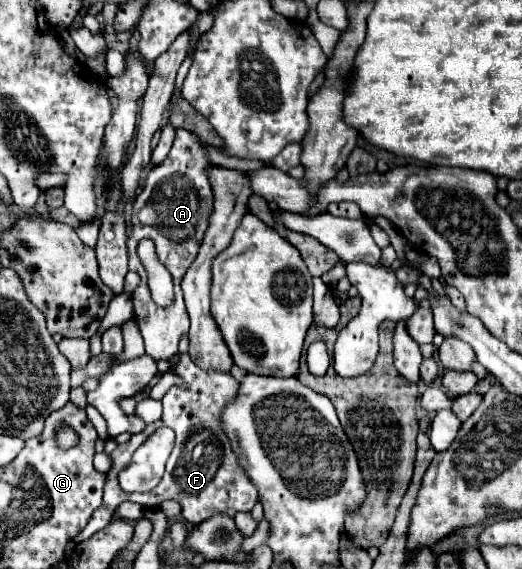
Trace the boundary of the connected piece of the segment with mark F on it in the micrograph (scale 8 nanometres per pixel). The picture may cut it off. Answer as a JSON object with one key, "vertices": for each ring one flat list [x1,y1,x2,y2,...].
{"vertices":[[186,352,178,354,178,362,172,370,180,380,184,380,184,384,188,388,172,386,162,398,164,412,156,426,170,426,176,432,174,450,166,464,166,474,162,478,162,482,150,492,134,492,134,494,128,494,118,486,118,472,122,470,122,466,128,466,128,462,132,460,132,452,150,436,150,432,154,432,154,428,148,424,140,434,134,434,128,442,118,446,120,450,114,452,114,456,118,456,118,458,114,460,114,468,106,476,104,504,90,518,88,526,74,538,76,542,88,540,94,532,102,530,110,522,112,512,124,500,142,504,144,508,160,506,164,500,170,500,170,498,178,500,182,506,182,514,184,514,186,522,190,522,190,524,198,524,218,512,234,516,240,510,244,510,244,512,252,510,252,506,258,498,258,492,252,486,250,478,244,474,244,470,240,470,240,462,228,442,228,436,224,434,224,428,220,426,220,414,222,414,224,406,228,402,232,402,232,398,236,398,236,394,238,394,238,382,232,378,232,374,200,370,188,358]]}

